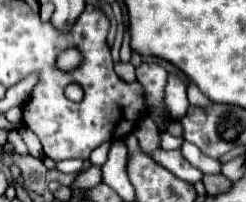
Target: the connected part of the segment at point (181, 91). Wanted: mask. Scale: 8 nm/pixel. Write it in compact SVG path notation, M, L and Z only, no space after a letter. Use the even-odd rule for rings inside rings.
M171 74L169 80L167 80L165 104L167 104L167 112L169 112L173 118L183 118L185 112L187 112L187 108L189 108L185 84L183 84L175 74Z

